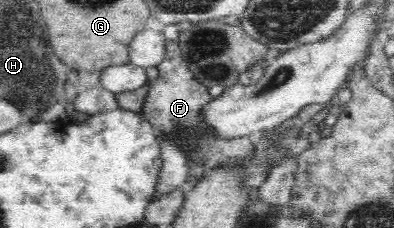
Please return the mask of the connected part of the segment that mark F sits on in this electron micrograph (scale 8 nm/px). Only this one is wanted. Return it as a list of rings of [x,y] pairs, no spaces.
[[[176,41],[166,45],[165,60],[157,65],[159,77],[150,87],[146,102],[140,112],[151,122],[157,133],[166,141],[170,141],[178,151],[186,157],[186,190],[192,190],[204,177],[212,171],[246,170],[255,158],[255,146],[250,135],[226,138],[213,128],[205,117],[203,110],[215,98],[208,91],[208,85],[199,80],[187,65],[181,48]]]

